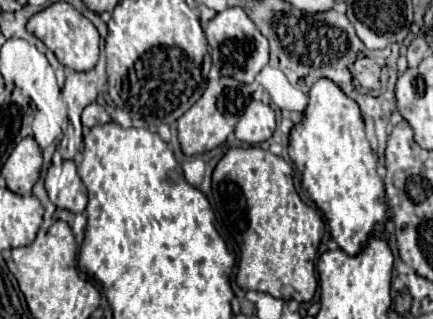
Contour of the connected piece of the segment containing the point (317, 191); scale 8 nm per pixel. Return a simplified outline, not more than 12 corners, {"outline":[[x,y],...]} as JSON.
{"outline":[[311,86],[289,156],[333,240],[357,254],[385,224],[359,106]]}

